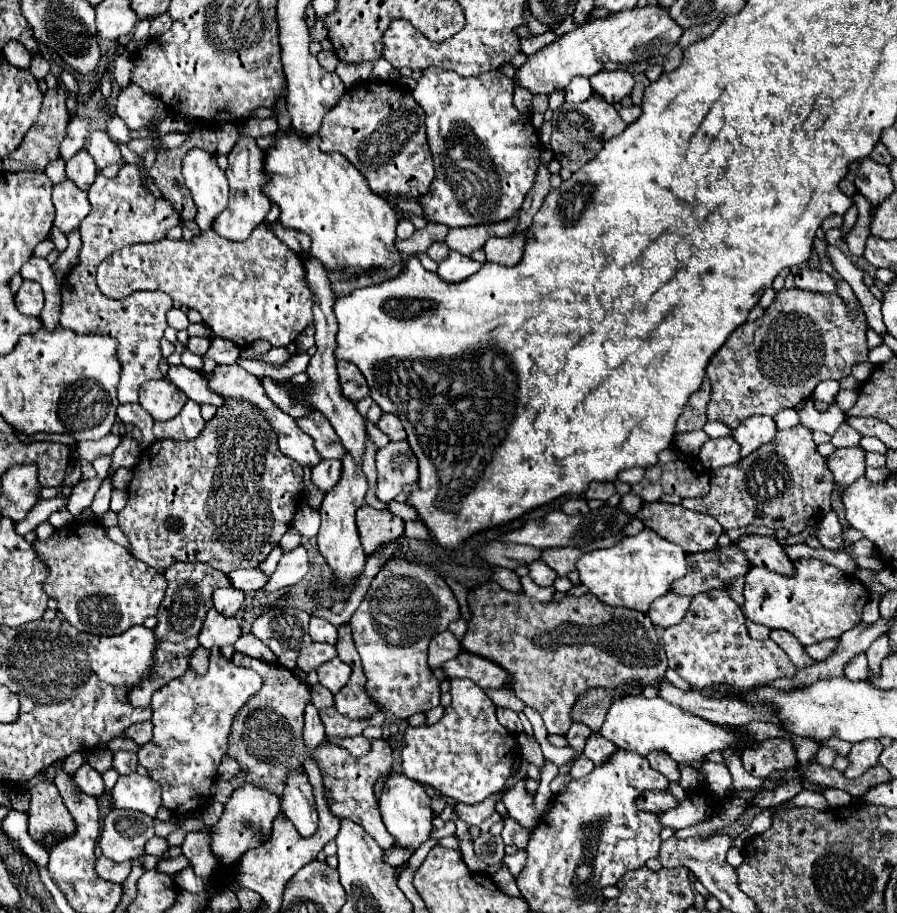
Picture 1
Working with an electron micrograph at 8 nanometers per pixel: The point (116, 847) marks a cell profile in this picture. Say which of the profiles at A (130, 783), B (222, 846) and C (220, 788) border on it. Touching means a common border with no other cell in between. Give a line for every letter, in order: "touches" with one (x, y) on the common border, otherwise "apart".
A: touches (134, 809)
B: apart
C: apart

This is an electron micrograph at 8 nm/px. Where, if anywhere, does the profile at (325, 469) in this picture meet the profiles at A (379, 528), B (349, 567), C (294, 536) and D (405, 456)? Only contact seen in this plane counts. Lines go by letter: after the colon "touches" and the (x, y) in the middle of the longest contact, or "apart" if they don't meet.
A: apart
B: touches (339, 478)
C: apart
D: apart

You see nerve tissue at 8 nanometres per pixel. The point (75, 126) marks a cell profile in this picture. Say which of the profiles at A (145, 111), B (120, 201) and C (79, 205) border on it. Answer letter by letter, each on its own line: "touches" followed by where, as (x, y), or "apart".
A: apart
B: apart
C: apart

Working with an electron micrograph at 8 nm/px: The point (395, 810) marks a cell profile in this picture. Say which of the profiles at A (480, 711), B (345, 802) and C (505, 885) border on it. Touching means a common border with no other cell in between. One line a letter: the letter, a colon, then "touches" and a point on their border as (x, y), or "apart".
A: touches (412, 779)
B: touches (384, 825)
C: apart

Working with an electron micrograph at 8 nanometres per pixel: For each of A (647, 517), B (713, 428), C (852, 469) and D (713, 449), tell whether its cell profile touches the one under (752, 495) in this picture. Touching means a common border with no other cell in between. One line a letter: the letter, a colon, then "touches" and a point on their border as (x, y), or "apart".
A: touches (704, 513)
B: apart
C: touches (828, 469)
D: touches (726, 465)

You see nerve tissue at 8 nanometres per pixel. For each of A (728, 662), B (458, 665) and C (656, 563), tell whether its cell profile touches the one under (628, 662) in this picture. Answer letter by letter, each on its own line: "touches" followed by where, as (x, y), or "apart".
A: touches (665, 653)
B: touches (492, 662)
C: touches (615, 606)

